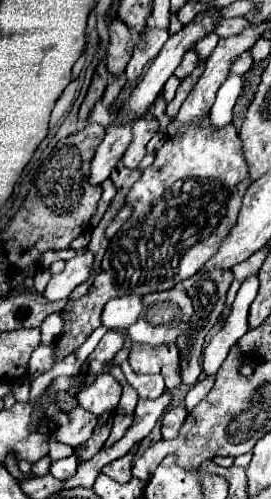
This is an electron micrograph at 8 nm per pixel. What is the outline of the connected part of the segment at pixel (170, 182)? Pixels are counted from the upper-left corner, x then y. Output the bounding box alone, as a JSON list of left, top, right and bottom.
[55,119,253,363]

